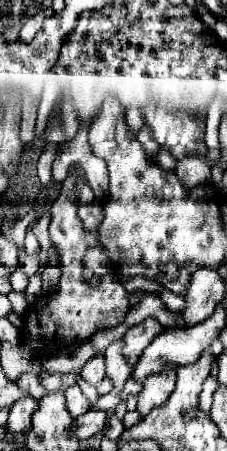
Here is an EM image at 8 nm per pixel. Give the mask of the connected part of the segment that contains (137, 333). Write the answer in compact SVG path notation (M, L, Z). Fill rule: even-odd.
M146 318L140 324L132 326L126 334L124 334L124 342L126 342L126 358L130 358L130 364L134 366L136 360L140 358L140 354L148 348L148 344L152 342L154 336L162 334L164 326L154 320L154 318Z

